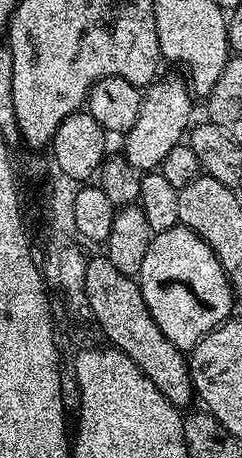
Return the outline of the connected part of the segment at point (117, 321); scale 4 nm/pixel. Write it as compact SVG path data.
M98 254L98 256L94 255L86 266L85 290L86 299L90 303L89 309L93 312L92 319L101 327L102 334L109 339L106 341L123 354L127 354L127 358L131 358L131 362L135 362L139 366L139 370L143 370L143 374L147 374L147 378L151 378L151 382L155 382L155 386L161 391L163 398L167 398L167 402L174 404L178 410L188 409L192 405L189 403L194 403L195 393L193 380L189 376L186 353L171 346L171 342L167 342L163 330L159 330L159 326L155 326L155 322L147 310L147 302L143 302L140 283L134 277L119 274L119 270L115 270L115 266L111 266L108 256Z

